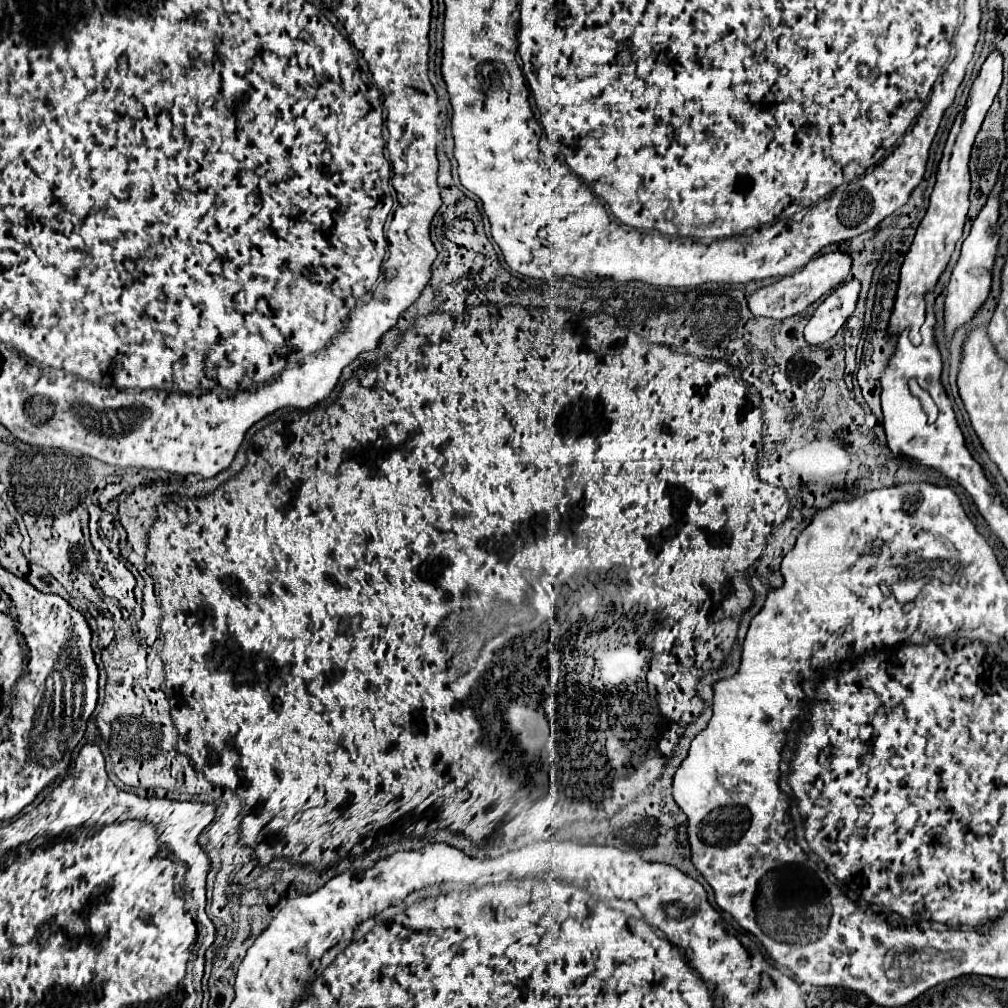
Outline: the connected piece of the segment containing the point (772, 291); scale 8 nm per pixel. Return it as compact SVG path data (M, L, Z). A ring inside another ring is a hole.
M835 251L835 253L827 253L827 255L821 255L821 257L815 257L801 271L797 271L795 275L783 277L781 281L773 283L773 285L757 289L749 297L747 305L749 305L749 309L751 309L751 313L755 317L771 317L771 319L793 317L793 315L805 311L811 303L815 303L821 295L829 293L841 281L845 281L845 277L849 275L849 269L851 269L851 257L845 255L845 253Z

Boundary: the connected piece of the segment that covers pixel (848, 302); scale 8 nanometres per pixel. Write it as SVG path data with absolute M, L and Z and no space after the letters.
M849 281L835 289L813 313L805 327L805 341L809 345L821 345L835 337L847 317L853 313L859 297L859 281Z

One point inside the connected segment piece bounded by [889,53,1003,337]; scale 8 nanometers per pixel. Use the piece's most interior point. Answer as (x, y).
(942, 226)

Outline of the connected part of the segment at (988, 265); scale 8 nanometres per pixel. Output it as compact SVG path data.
M999 175L997 185L993 187L993 191L987 199L987 205L981 209L979 217L973 221L971 233L963 241L961 257L959 257L955 269L953 269L951 283L949 283L949 293L947 293L947 299L945 299L945 335L953 335L955 329L969 323L989 295L991 269L993 269L993 263L995 263L995 253L997 253L997 243L999 243L999 235L991 229L993 225L997 225L997 219L999 219L999 201L997 201L999 193L1001 193L1001 175Z

